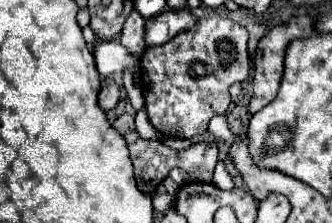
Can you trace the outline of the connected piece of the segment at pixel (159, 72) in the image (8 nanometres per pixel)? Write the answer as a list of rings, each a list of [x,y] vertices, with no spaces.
[[[211,16],[211,18],[199,18],[195,26],[181,30],[177,36],[173,36],[169,42],[147,48],[145,54],[141,56],[141,90],[145,96],[145,108],[149,114],[151,124],[167,138],[197,138],[205,134],[207,124],[213,116],[225,114],[231,96],[229,88],[235,82],[245,82],[249,76],[249,52],[247,52],[247,30],[239,26],[237,22],[221,16]]]

